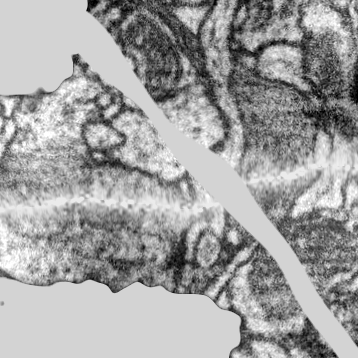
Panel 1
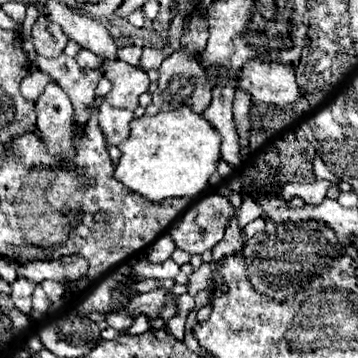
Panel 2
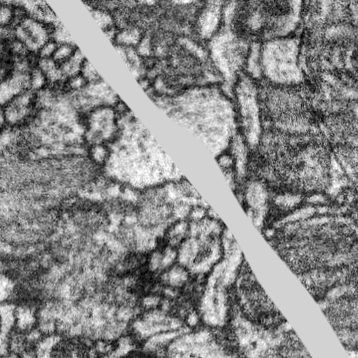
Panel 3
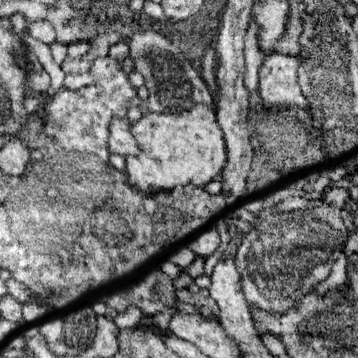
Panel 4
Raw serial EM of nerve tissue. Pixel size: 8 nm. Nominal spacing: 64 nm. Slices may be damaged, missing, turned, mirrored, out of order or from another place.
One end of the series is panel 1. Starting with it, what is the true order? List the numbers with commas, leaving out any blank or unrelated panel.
1, 4, 3, 2

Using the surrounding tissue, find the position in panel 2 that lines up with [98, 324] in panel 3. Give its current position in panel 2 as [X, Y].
[109, 299]

